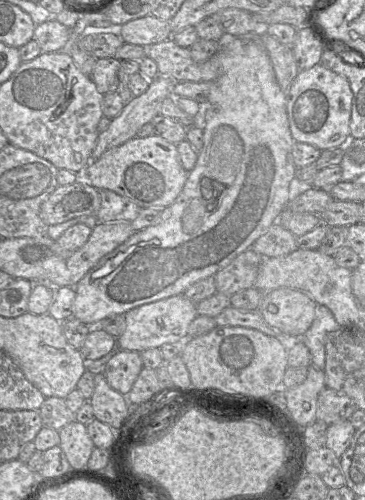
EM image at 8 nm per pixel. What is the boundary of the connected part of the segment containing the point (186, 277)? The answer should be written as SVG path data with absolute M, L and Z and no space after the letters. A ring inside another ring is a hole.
M259 29L258 32L256 32L256 34L253 36L226 38L225 41L218 42L220 42L220 74L211 84L211 90L206 104L202 105L203 112L200 114L200 116L192 116L195 119L194 127L198 127L203 130L203 147L201 151L198 152L196 164L194 168L188 172L184 187L175 201L171 205L161 209L161 218L159 219L158 223L134 232L124 243L119 245L109 254L103 256L97 262L97 264L95 264L75 285L75 299L73 302L72 316L84 324L98 323L111 315L125 314L128 310L134 309L141 305L165 299L174 295L182 295L194 283L207 277L213 277L218 271L230 264L239 254L249 249L272 224L277 222L280 214L285 210L288 202L295 192L296 184L298 182L295 177L296 166L293 161L293 145L295 141L290 131L287 116L286 91L283 91L279 86L269 55L259 41ZM205 177L212 180L219 180L224 185L224 190L217 199L217 202L214 202L214 212L209 213L208 211L207 218L205 219L201 228L194 233L186 233L182 228L182 215L186 207L193 199L202 198L200 192L200 181Z

